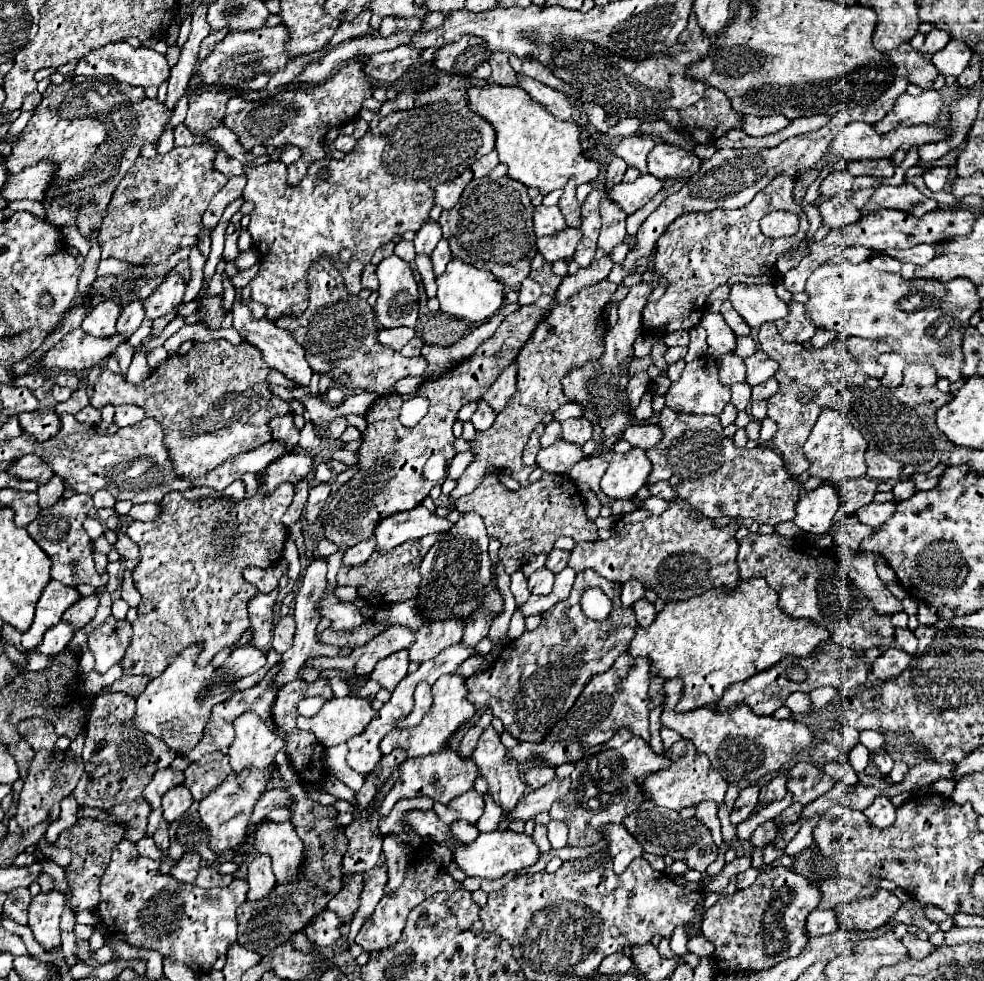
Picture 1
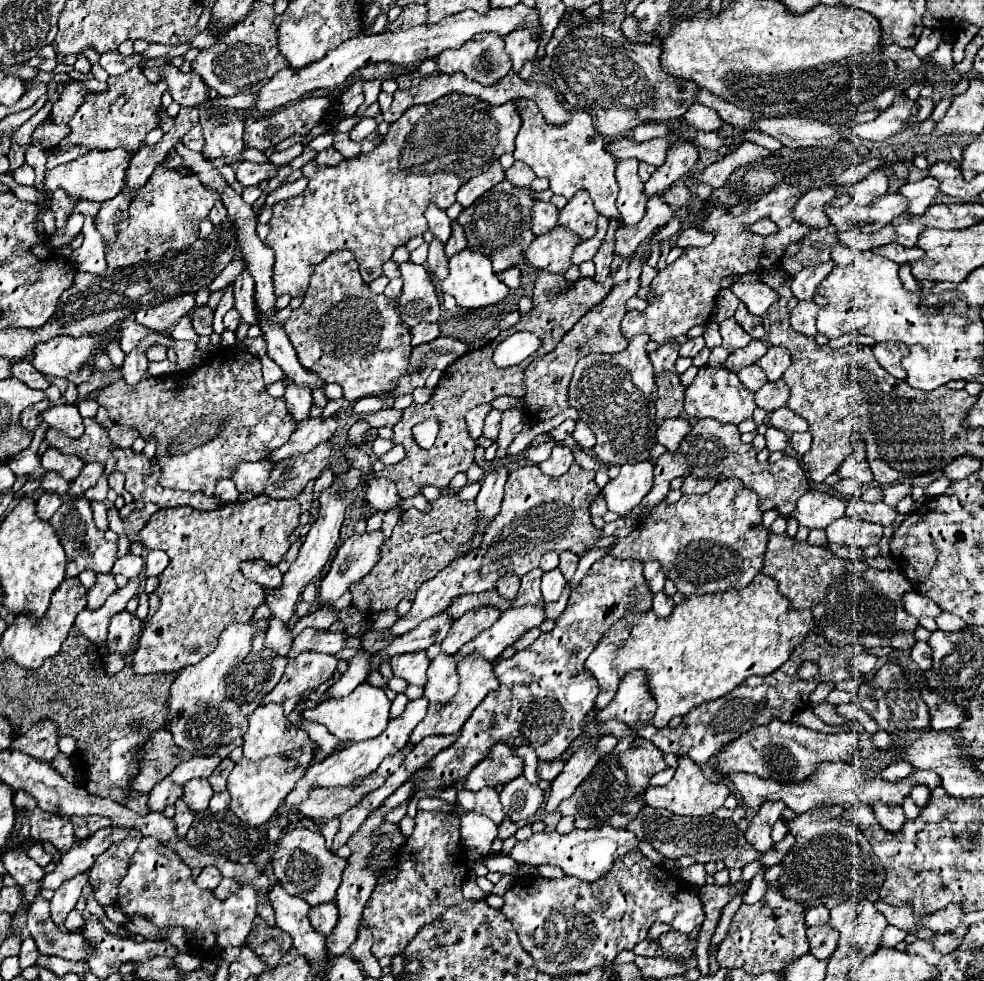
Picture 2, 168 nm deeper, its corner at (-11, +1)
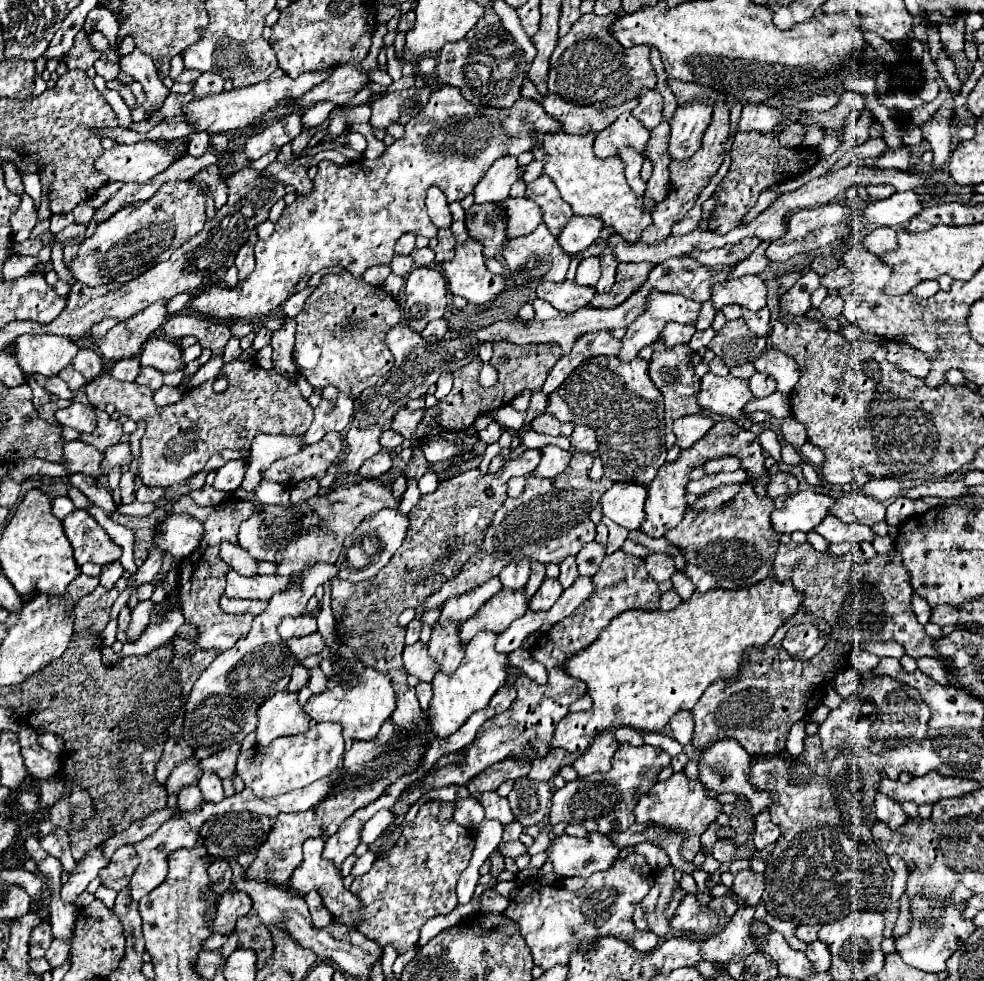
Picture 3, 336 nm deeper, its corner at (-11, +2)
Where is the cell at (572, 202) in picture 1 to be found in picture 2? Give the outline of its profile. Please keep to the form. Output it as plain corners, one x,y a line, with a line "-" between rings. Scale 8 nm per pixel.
586,191
576,193
574,199
570,199
568,205
560,211
560,227
576,233
580,241
588,241
596,235
596,221
598,211
594,209
594,201

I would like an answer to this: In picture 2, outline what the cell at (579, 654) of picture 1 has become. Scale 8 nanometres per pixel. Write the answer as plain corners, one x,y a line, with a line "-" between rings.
606,555
606,557
598,559
588,569
588,573
582,577
578,587
572,591
566,609
556,619
556,627
550,633
542,633
532,647
528,647
524,651
518,651
514,657
510,657
506,661
500,661
494,667
496,677
500,681
500,689
492,691
484,699
484,705
480,705
480,709
476,709
476,713
472,713
472,717
464,723
460,739
454,745
450,745
448,749
438,753
426,765
426,769
422,769
422,773
420,773
420,769
414,773
414,775
418,775
418,779
416,777
412,779
414,781
414,787
412,787
414,793
420,791
420,789
444,789
444,787
450,787
452,783
468,777
468,773
474,769
474,765
478,765
484,757
488,757
490,749
496,743
528,745
536,751
538,759
542,759
542,761
560,759
560,755
570,747
570,743
582,733
580,721
594,707
596,693
598,693
598,681
594,681
594,677
590,673
586,673
584,661
594,651
594,647
598,645
602,635
628,609
632,613
640,613
640,611
648,611
650,607
652,607
652,591
648,589
646,581
644,581
640,561
636,561
636,559
616,559
612,555

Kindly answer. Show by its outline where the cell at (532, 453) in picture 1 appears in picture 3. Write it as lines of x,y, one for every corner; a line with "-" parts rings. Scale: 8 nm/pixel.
524,450
508,460
496,474
482,476
476,468
440,480
436,492
426,494
408,512
408,532
402,546
392,560
370,580
352,584
332,578
332,610
340,640
354,650
354,654
370,664
374,670
386,672
392,678
396,692
396,710
392,722
398,734
418,734
426,728
424,710
416,698
414,688
406,684
408,674
402,666
406,628
396,624
396,618
406,608
418,608
428,592
436,592
444,580
452,578
462,564
476,552
484,538
484,528
492,522
494,512
506,500
506,480
532,472
540,462
540,450

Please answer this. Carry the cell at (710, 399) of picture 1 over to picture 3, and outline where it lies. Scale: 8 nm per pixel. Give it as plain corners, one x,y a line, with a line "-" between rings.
708,372
702,376
700,392
698,392
696,400
706,414
712,412
712,414
740,420
746,416
744,406
748,402
752,402
754,396
748,388
748,380
734,378
732,374
720,378
720,376
714,376
712,372

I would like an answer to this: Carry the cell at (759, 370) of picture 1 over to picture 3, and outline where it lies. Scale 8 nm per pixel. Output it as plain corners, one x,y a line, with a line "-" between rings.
770,348
762,356
758,356
754,360
754,368
758,372
770,374
776,380
778,390
784,394
790,394
790,390
794,388
794,384
800,378
798,364
794,360
790,360
790,356
786,356
780,350
774,350
774,348

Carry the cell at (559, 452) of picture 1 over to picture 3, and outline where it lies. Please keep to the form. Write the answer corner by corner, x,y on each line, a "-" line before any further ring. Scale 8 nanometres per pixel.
544,446
542,448
542,460
536,468
536,474
544,476
544,478
554,478
568,468
570,458
572,458
572,452
560,450
556,446

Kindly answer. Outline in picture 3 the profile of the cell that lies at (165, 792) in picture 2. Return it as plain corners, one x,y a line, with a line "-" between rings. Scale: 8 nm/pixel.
190,758
188,762
184,764
178,764
172,774
168,776
164,788
166,788
166,794
178,794
182,788
186,786
192,786
192,784
198,784
202,772
194,766
198,760
196,758

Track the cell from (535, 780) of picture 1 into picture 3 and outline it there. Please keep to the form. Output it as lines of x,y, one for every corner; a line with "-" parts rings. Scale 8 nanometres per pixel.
554,748
550,750
548,756
540,758
540,760
532,760
532,770
530,770
530,780
542,780
542,782
550,782
558,770
562,768
566,750
564,748

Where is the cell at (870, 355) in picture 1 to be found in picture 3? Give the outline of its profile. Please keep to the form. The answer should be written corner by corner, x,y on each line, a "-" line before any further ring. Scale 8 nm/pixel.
886,342
884,344
888,350
888,362
896,364
900,370
904,370
910,376
916,378
924,378
930,370
928,358
922,352
916,352
916,348
908,346
908,344
896,344
896,342

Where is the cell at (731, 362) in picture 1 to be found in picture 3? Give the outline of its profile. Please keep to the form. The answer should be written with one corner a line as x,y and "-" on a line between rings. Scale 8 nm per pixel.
756,372
756,374
750,378
750,390
752,390
752,394
754,394
756,398
764,398
764,396
770,396
770,394
776,390
776,382
772,380
772,376

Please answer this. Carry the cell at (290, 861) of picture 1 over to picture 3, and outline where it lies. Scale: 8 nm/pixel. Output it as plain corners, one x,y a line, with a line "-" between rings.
308,838
308,840
302,844
302,848
304,848
304,860
302,860
302,864
292,872
290,880
288,880
286,886
282,886
282,888
288,890
288,892
292,892
292,894
300,894
300,896
308,894
310,890
316,890
316,892
322,896
324,906
328,908
328,912
330,912
332,916
336,916
338,922
342,922
342,924
358,924
358,922
360,922
360,912
358,912
358,910
360,910
360,902
358,902
358,898
356,898
350,890
344,888
344,882
342,882
344,876
342,876
342,872
336,868
336,864
334,864
332,860
322,858
324,840
320,840
320,838

